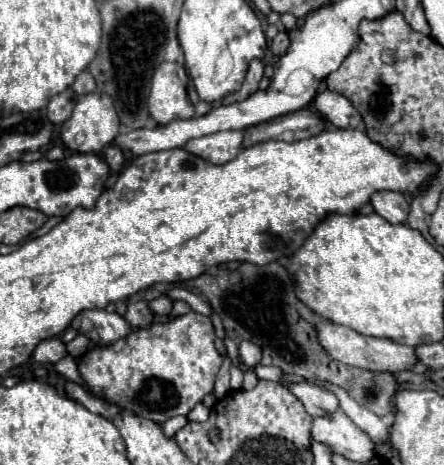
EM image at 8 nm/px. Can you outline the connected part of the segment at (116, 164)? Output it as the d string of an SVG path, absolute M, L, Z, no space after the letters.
M109 145L105 149L105 161L107 161L107 165L109 165L111 171L119 173L121 167L123 167L123 153L121 153L121 149L115 147L115 145Z

